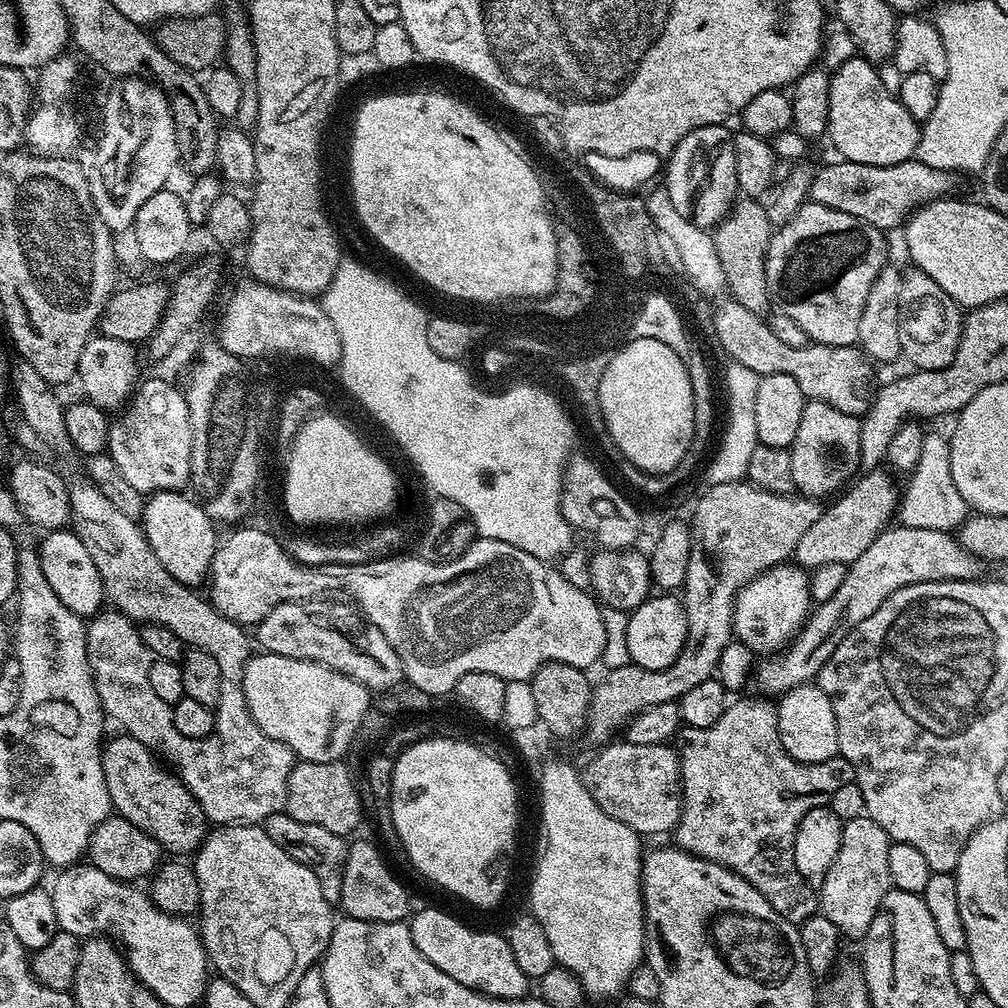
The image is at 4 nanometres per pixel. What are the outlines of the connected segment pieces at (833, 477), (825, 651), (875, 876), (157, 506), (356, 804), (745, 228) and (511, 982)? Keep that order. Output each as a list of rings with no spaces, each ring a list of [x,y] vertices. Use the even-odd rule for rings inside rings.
[[[808,400],[802,410],[802,422],[798,422],[798,434],[794,434],[790,451],[790,470],[794,470],[797,493],[813,498],[823,497],[823,492],[835,493],[853,479],[852,471],[856,464],[858,468],[860,420],[836,410],[826,402]]]
[[[906,522],[898,524],[885,528],[878,538],[874,538],[874,542],[870,542],[870,546],[866,546],[866,554],[848,565],[846,578],[842,578],[842,586],[838,586],[834,598],[825,604],[816,604],[788,646],[764,660],[766,662],[760,668],[760,684],[766,691],[783,694],[819,677],[820,667],[830,654],[834,654],[836,641],[854,626],[866,622],[866,618],[870,618],[870,614],[874,614],[874,610],[878,610],[890,594],[922,582],[974,580],[985,575],[985,561],[963,548],[952,532],[910,526]]]
[[[866,814],[843,821],[843,826],[838,854],[818,889],[818,912],[830,918],[845,937],[863,938],[870,930],[870,922],[874,922],[874,914],[878,914],[878,906],[882,906],[882,898],[890,890],[890,870],[886,867],[890,841],[886,830]]]
[[[154,492],[145,500],[143,531],[162,566],[182,584],[205,583],[218,543],[218,535],[212,529],[214,521],[195,499],[187,500],[180,492]]]
[[[338,759],[330,762],[300,760],[293,764],[286,782],[284,811],[288,816],[298,818],[298,822],[310,822],[310,826],[322,826],[322,830],[330,830],[330,834],[351,837],[364,816],[364,804],[360,801],[356,780],[344,763],[343,759]]]
[[[740,198],[732,206],[732,211],[712,232],[714,250],[718,250],[718,262],[722,262],[724,287],[731,299],[737,300],[746,310],[757,314],[769,311],[770,297],[766,282],[766,262],[768,244],[774,235],[774,226],[770,218],[766,218],[766,210],[759,199]]]
[[[424,908],[414,916],[410,920],[414,946],[418,946],[442,974],[450,974],[454,982],[462,982],[462,986],[499,1000],[522,1000],[529,995],[529,978],[522,974],[518,962],[514,962],[514,954],[501,933],[499,936],[496,932],[479,932],[440,908]]]

